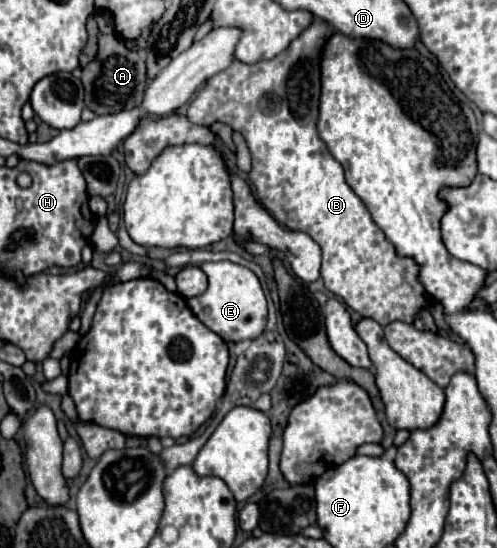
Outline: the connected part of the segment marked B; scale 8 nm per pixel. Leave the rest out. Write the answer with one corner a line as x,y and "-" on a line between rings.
312,23
304,29
280,55
268,61
242,63
234,61
222,73
210,77
206,87
192,99
188,119
198,125
212,125
214,121
228,123
234,131
242,133
252,153
250,181
256,189
260,203
284,227
308,233
322,249
322,281
328,291
338,295
350,309
362,317
388,325
392,321
414,323
424,309
434,305
434,297
420,283
420,265
412,257
400,257
396,247
384,237
382,229
372,221
366,205
344,181
342,165
330,155
326,143
316,131
318,99
320,99
320,53
332,29
326,23

